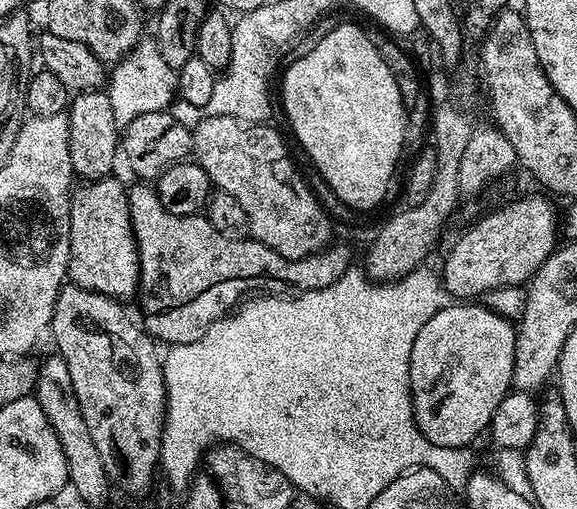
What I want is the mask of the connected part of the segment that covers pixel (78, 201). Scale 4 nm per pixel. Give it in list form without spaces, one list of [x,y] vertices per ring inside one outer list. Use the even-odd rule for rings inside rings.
[[[112,175],[102,177],[99,181],[89,181],[80,184],[80,189],[78,186],[72,192],[69,207],[69,251],[71,254],[67,264],[67,276],[72,285],[100,293],[106,297],[124,299],[123,297],[134,298],[139,288],[139,252],[129,219],[128,186],[122,185],[117,177]],[[95,217],[99,217],[99,221],[107,221],[107,225],[111,225],[111,229],[95,229]]]

